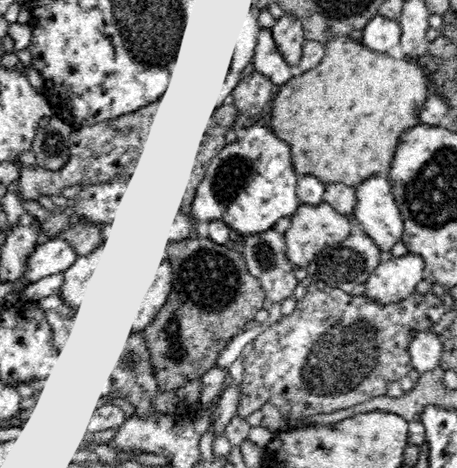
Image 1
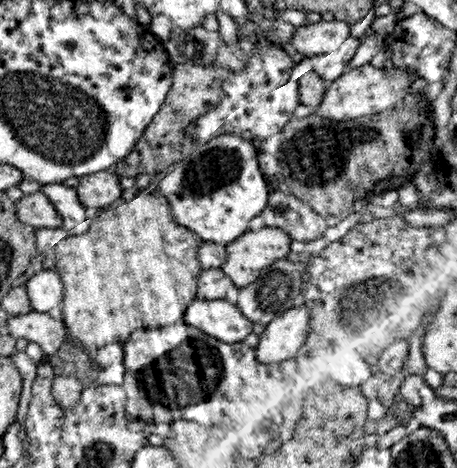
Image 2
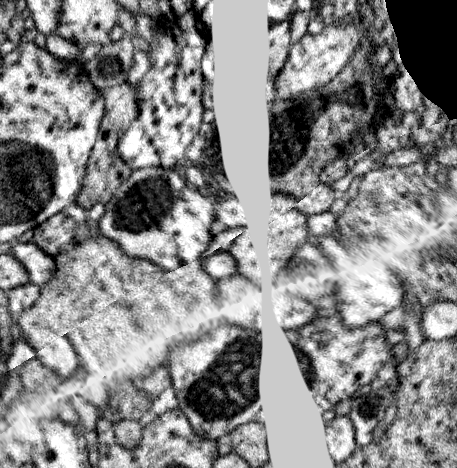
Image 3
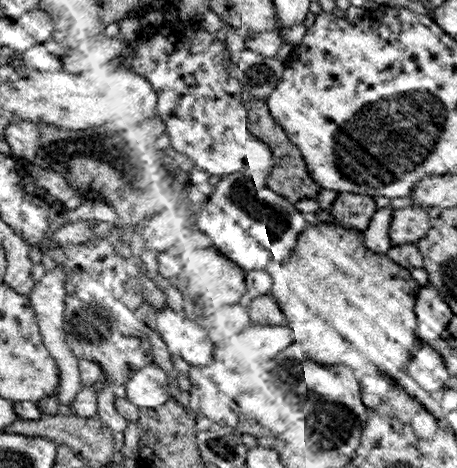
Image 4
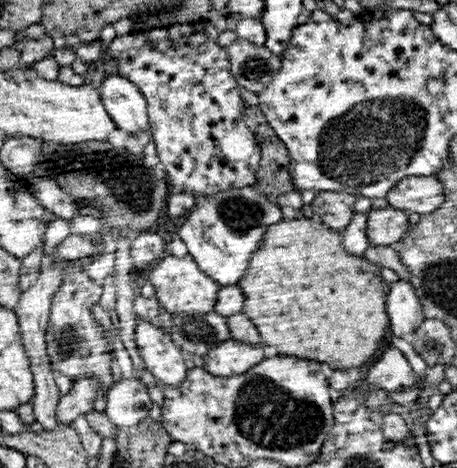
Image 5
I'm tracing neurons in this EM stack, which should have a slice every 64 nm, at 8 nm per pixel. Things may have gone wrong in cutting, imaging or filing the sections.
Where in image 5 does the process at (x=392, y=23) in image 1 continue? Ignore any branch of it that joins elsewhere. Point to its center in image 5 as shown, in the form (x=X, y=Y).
(x=404, y=312)

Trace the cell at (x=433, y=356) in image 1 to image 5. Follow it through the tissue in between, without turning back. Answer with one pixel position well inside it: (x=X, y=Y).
(x=127, y=404)

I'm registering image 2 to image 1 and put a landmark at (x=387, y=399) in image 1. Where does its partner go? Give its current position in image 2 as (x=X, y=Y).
(x=408, y=347)

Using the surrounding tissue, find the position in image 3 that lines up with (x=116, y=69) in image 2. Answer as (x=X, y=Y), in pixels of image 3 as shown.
(x=47, y=111)

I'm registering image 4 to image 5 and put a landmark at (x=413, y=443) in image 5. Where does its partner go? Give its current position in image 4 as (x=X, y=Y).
(x=447, y=439)

